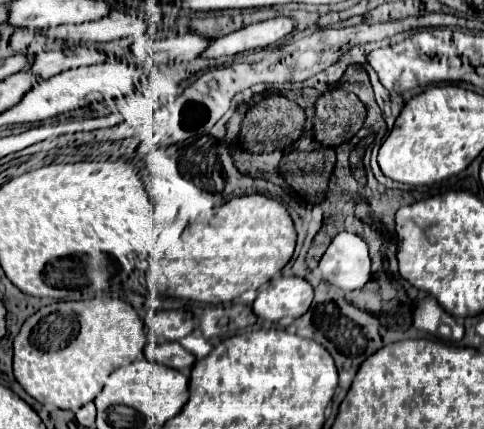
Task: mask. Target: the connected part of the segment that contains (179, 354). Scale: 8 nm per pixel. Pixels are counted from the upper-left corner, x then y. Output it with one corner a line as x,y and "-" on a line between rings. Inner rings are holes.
178,342
148,344
146,346
146,356
154,362
160,362
160,364
168,366
168,368
176,368
176,370
184,370
184,372
188,372
192,368
192,364
196,362
194,354
184,350

